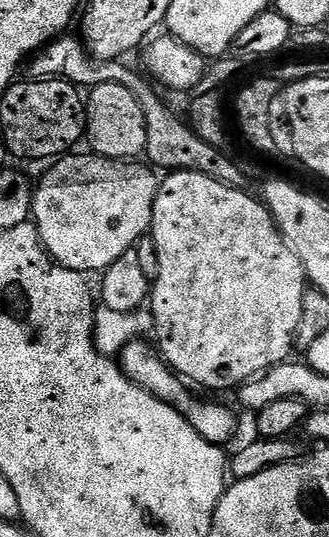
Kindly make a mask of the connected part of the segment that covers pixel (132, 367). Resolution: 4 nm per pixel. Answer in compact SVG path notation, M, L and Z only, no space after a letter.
M141 339L130 343L123 349L118 358L118 364L124 374L138 387L146 390L149 398L155 399L169 410L182 414L190 423L190 427L194 427L194 431L202 435L202 439L221 447L227 446L227 441L235 435L236 428L240 425L235 411L220 401L199 401L198 398L192 397L193 390L168 368L168 364L164 362L159 352L151 344L148 346L148 343L147 340Z

